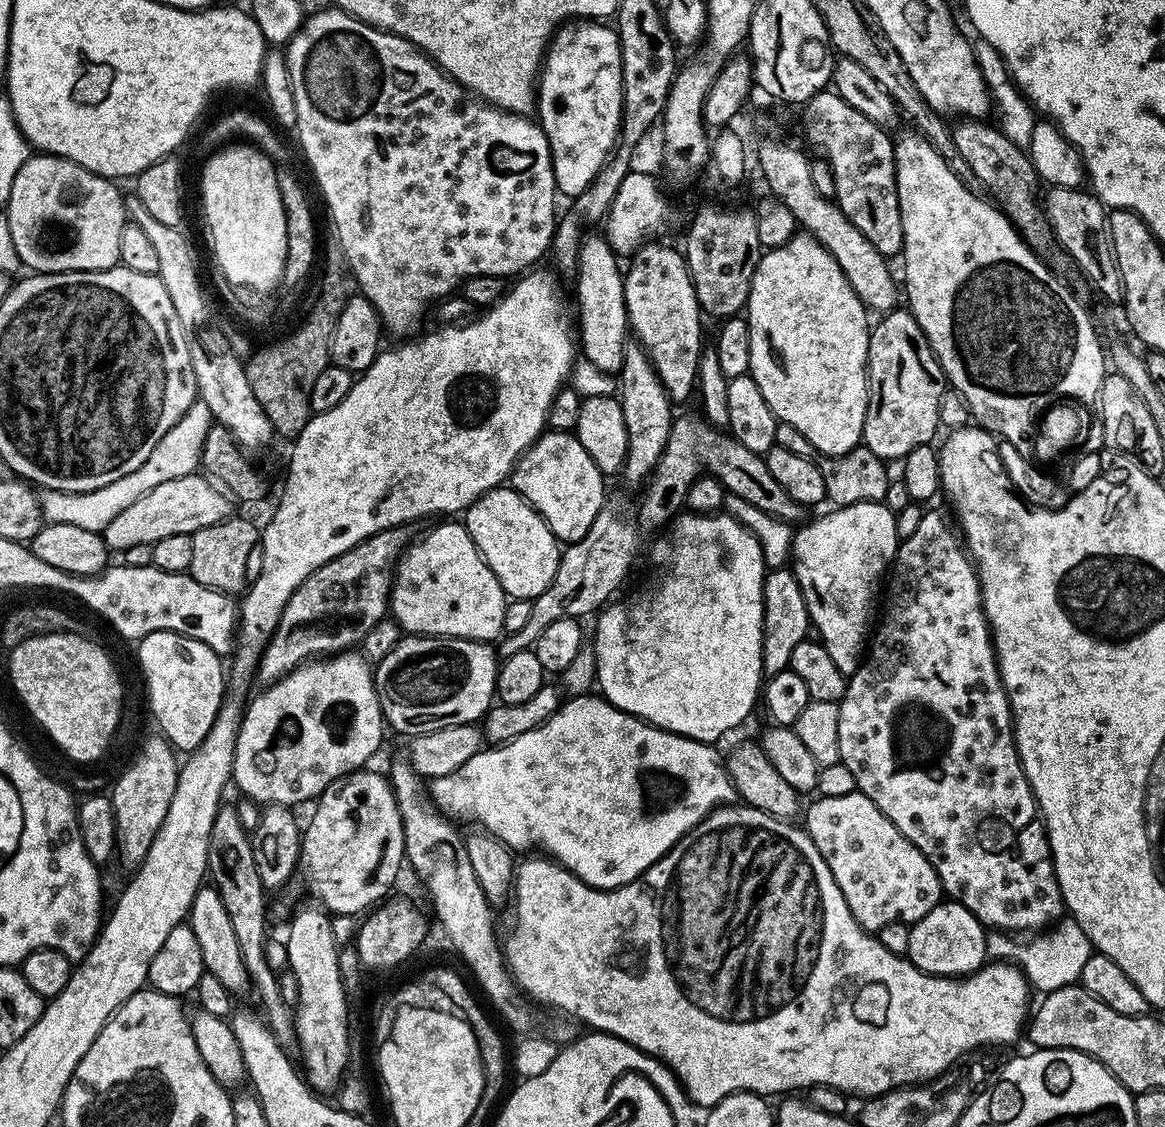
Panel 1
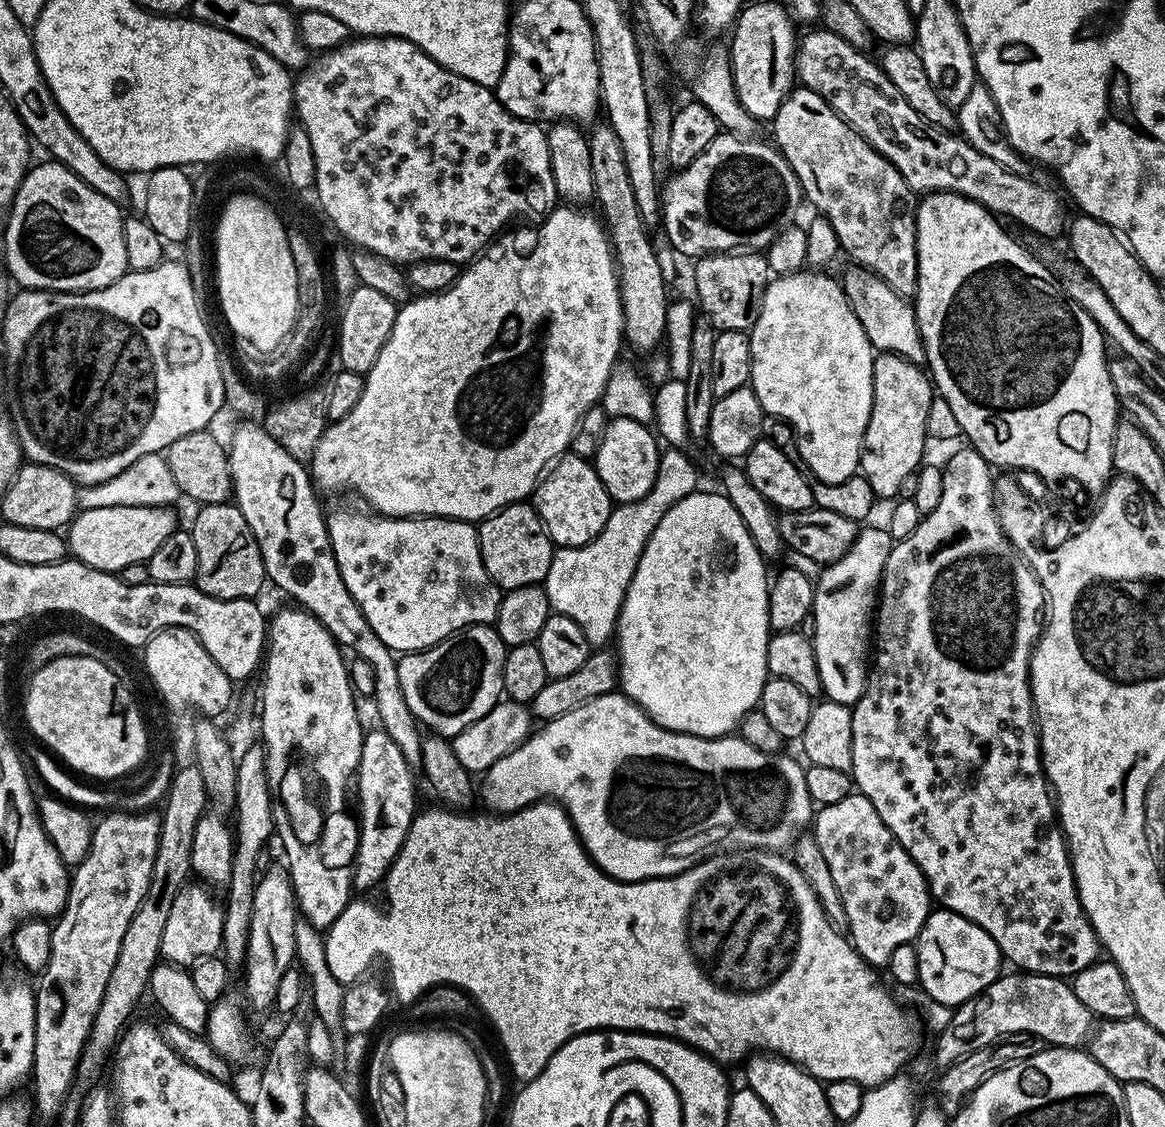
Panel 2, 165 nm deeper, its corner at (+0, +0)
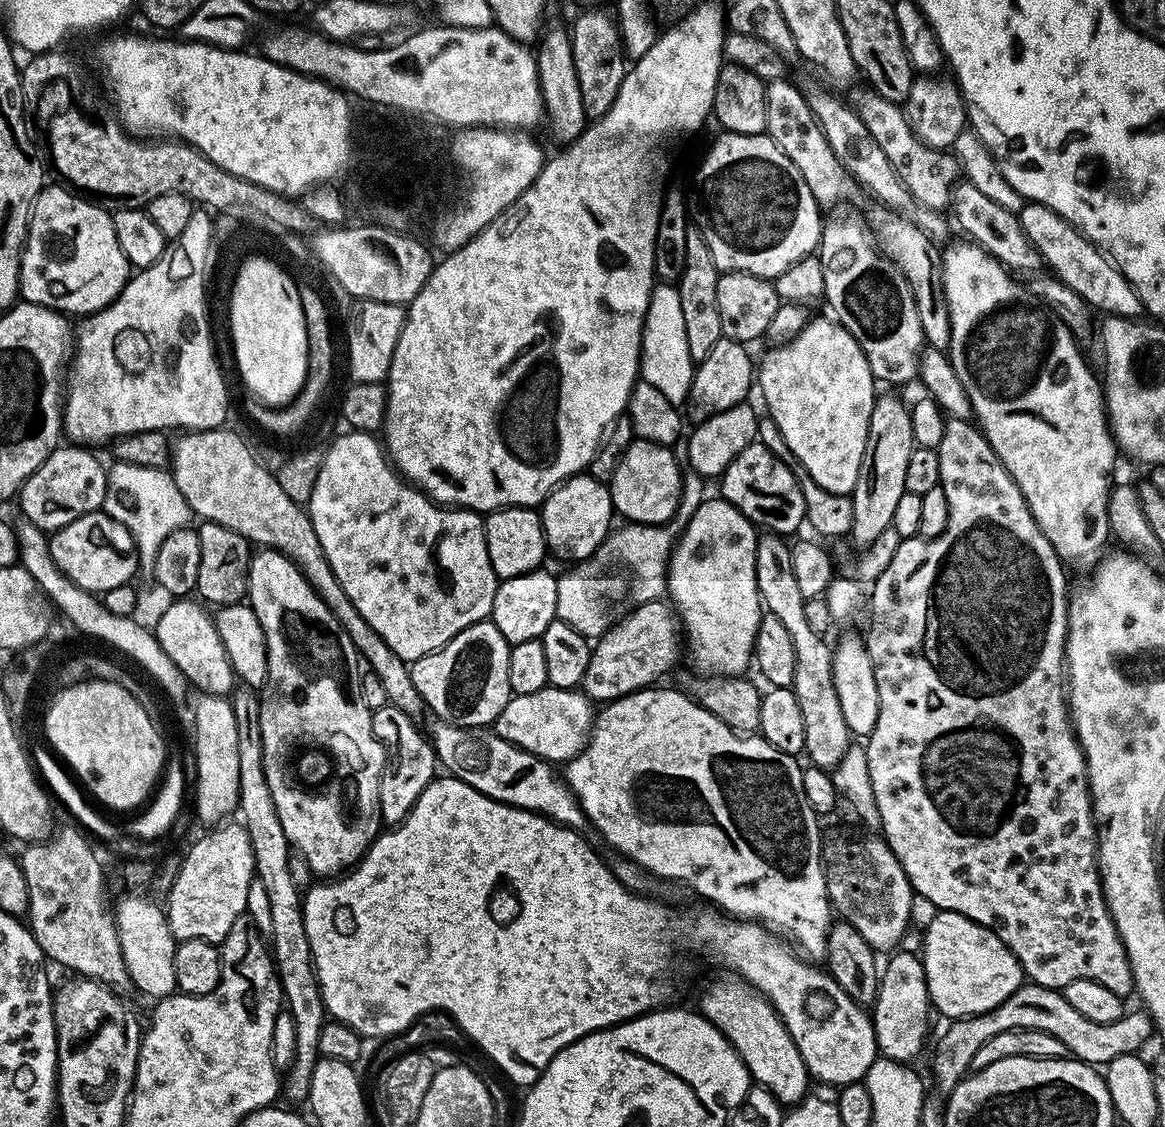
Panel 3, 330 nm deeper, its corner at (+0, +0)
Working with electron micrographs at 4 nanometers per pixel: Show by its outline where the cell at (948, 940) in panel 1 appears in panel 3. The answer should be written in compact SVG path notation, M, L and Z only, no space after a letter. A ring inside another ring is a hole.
M940 910L935 915L928 929L922 932L926 986L935 1011L937 1008L949 1021L986 1014L994 1010L994 1006L1006 1002L1006 998L1025 983L1024 971L1014 954L989 928L957 912Z

